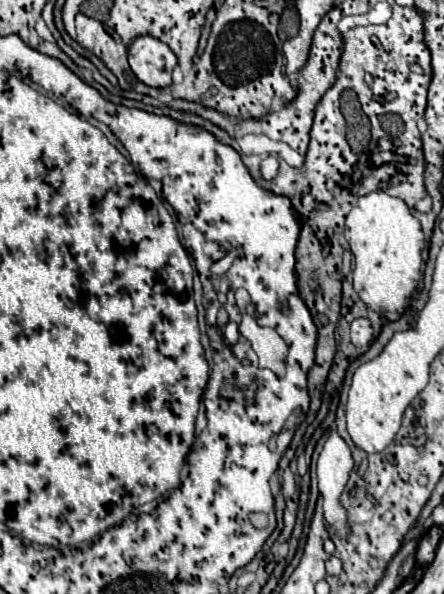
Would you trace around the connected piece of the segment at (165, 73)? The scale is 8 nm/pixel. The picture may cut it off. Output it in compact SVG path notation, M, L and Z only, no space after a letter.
M138 36L130 46L128 62L136 78L146 86L166 88L172 84L176 56L160 40L152 36Z

